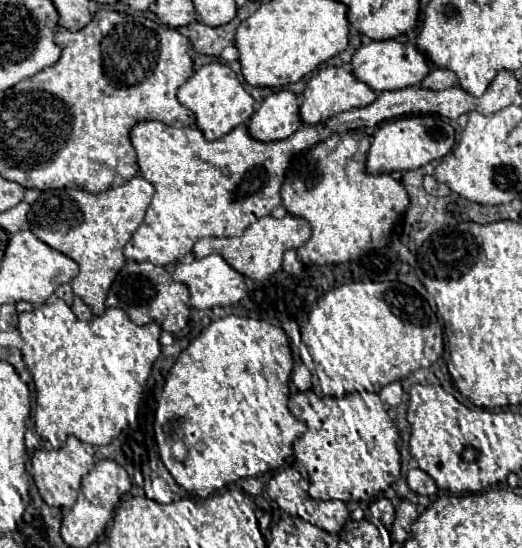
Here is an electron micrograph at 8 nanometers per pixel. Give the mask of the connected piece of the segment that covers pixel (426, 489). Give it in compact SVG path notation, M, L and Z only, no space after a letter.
M410 469L408 471L408 485L418 495L428 495L430 497L430 495L438 493L438 487L436 487L434 479L428 473L424 473L422 469Z

